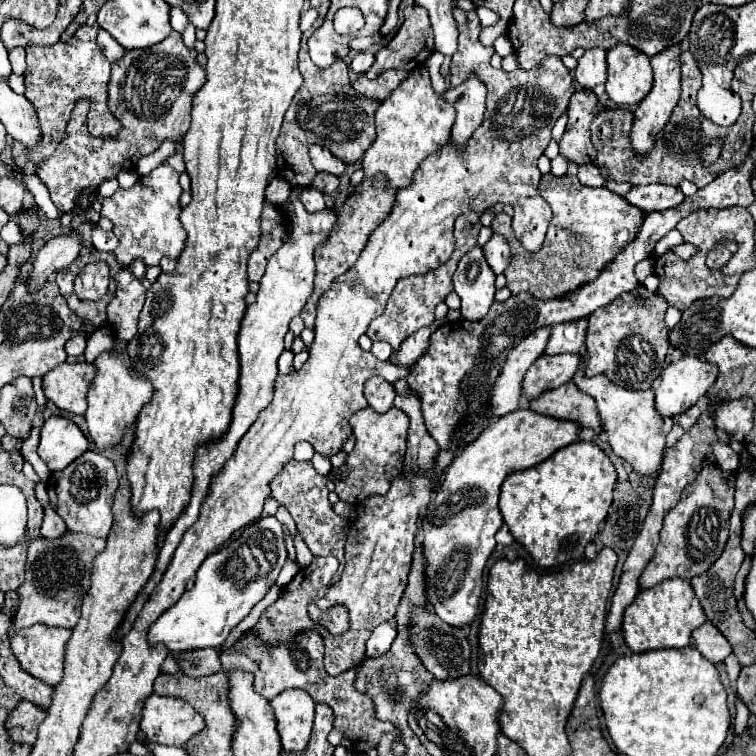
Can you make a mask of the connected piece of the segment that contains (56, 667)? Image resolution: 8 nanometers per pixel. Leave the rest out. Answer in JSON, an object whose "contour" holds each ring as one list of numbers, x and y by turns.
{"contour":[[34,624,10,634,10,650,24,672,56,686,64,676,64,646,70,634,66,628]]}

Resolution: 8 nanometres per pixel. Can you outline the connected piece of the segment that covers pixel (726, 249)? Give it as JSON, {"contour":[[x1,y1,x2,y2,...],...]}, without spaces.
{"contour":[[730,240,718,242,718,246,714,246,714,250,710,250,710,254,706,256,706,266,710,270,722,268,734,256,736,250,738,250,738,244,736,242,730,242]]}

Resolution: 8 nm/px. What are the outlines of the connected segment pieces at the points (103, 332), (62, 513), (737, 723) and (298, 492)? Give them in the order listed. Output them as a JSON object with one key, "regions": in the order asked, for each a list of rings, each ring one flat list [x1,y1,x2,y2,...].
{"regions":[[[104,328,97,329,90,340,88,340,88,346,84,350,84,358,86,362,94,362,94,358,102,352,110,351,113,348,113,343,115,341,115,335,111,331,108,331]],[[88,450,78,456,68,468,50,474,48,478,48,494,50,504,58,512,58,516,66,522,68,530,84,532,98,538,106,538,112,528,112,500,118,488,118,472,114,464,102,454]],[[736,698,736,713,734,716,735,736,741,736,742,730,744,730,744,726,748,722,748,716,750,716,750,710,746,708,746,704,740,698]],[[290,460,284,470,272,480,272,496,282,502,284,508,292,514,296,528,302,532,304,542,308,544,310,552,314,556,334,556,340,562,344,562,344,544,348,534,348,520,338,516,332,510,332,504,328,500,328,488,326,488,328,476,320,476,312,462,296,462]]]}

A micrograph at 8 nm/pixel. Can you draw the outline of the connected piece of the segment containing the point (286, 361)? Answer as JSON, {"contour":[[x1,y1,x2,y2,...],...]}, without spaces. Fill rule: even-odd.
{"contour":[[284,350,280,354,280,358,278,358,278,372,280,374,290,374,294,370,292,368,292,358,294,358,294,354,290,350]]}

